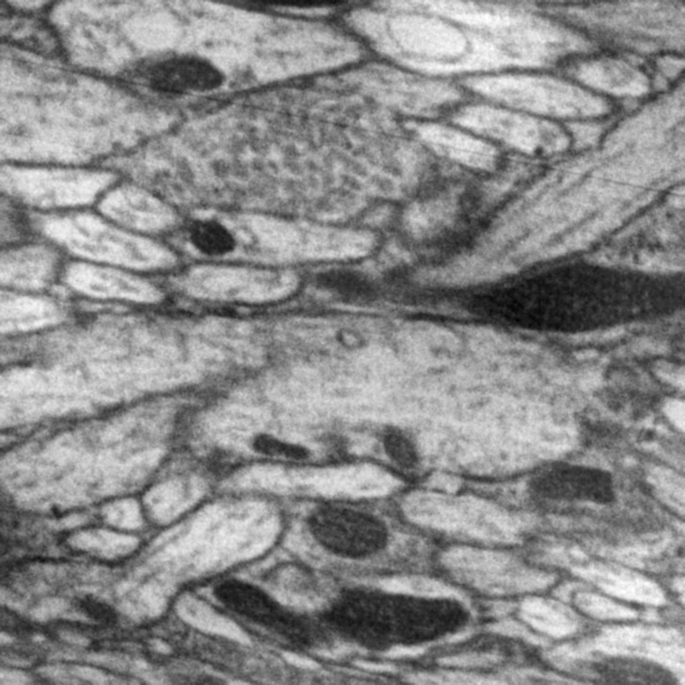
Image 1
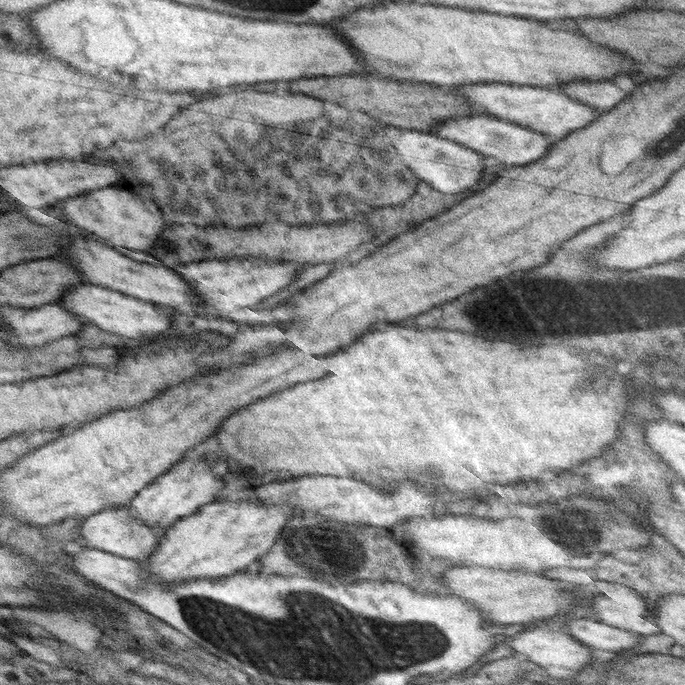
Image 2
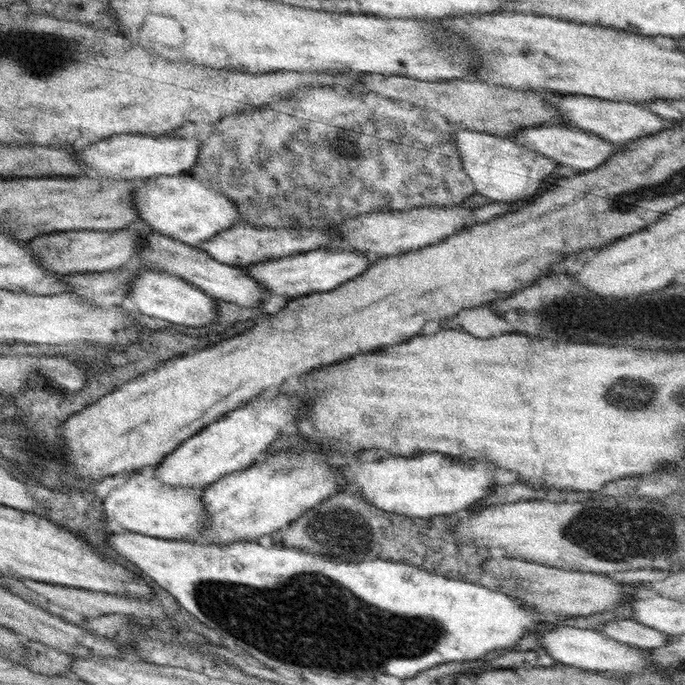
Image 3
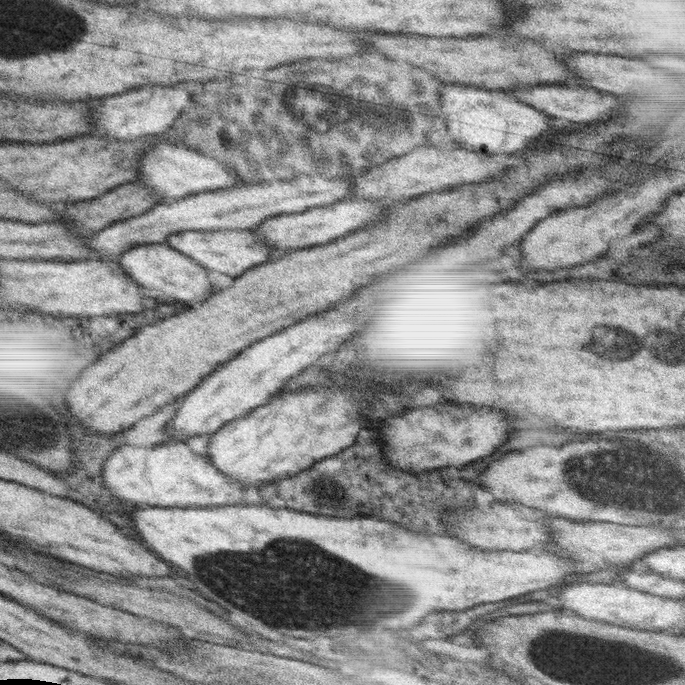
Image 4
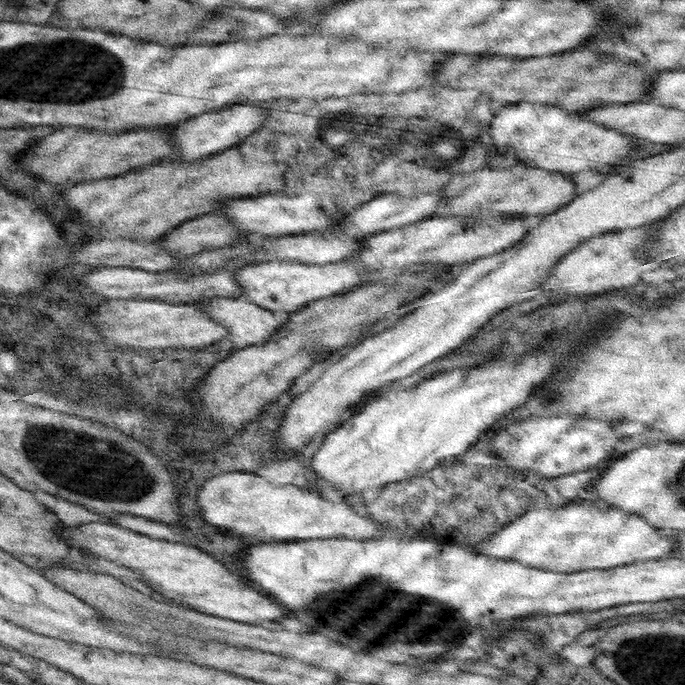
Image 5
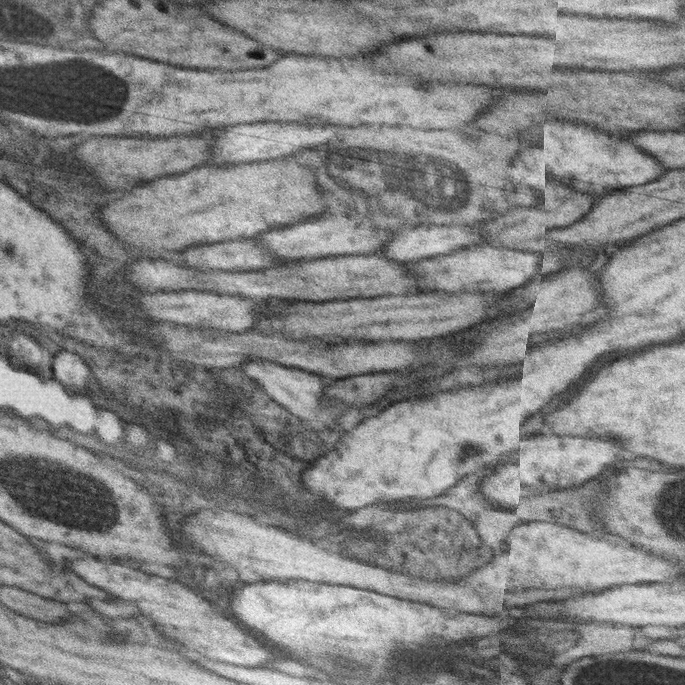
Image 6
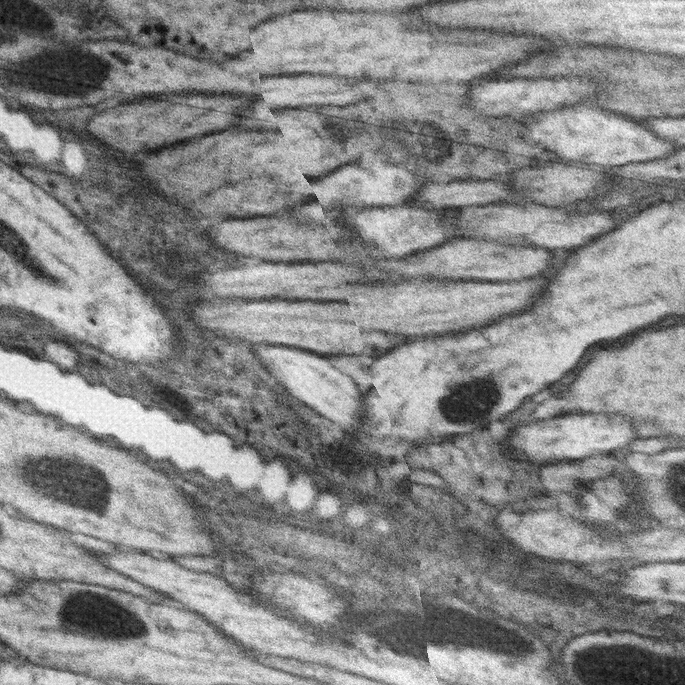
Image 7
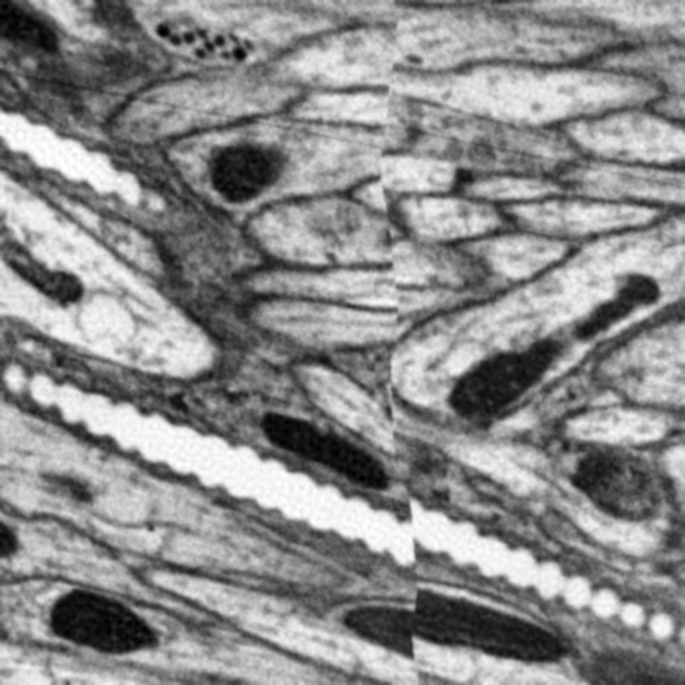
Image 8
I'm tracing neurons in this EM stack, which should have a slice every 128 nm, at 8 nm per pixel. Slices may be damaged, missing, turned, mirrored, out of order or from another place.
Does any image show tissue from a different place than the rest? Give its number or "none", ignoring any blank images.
none

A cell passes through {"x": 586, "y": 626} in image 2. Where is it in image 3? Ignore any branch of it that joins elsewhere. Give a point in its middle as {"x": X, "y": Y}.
{"x": 632, "y": 632}

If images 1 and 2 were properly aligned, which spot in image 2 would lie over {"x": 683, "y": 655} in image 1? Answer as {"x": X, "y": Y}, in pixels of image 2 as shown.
{"x": 655, "y": 679}

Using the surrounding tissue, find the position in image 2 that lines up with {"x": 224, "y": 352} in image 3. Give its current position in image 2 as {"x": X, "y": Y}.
{"x": 206, "y": 374}

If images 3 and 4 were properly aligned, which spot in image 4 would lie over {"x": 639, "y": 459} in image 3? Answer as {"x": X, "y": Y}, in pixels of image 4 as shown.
{"x": 621, "y": 407}

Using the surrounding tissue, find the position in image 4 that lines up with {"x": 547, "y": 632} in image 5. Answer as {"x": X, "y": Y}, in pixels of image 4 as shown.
{"x": 461, "y": 614}

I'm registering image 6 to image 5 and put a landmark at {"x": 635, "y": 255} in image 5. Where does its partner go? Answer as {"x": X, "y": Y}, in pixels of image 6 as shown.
{"x": 630, "y": 279}

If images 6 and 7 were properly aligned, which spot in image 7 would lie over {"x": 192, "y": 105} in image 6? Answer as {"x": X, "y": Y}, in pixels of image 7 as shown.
{"x": 182, "y": 85}

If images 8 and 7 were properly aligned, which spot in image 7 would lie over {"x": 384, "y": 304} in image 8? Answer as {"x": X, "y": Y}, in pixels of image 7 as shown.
{"x": 381, "y": 282}

